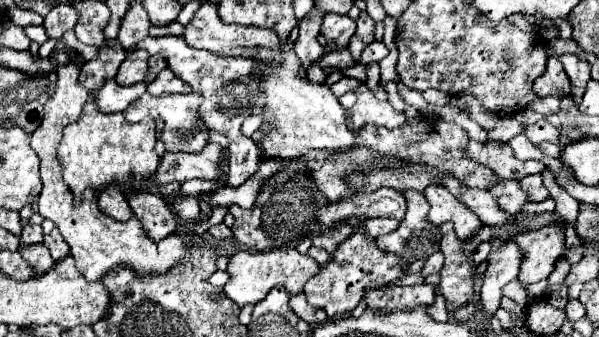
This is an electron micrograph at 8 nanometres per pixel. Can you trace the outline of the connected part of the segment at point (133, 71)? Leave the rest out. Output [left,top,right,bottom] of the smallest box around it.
[116,49,148,85]

